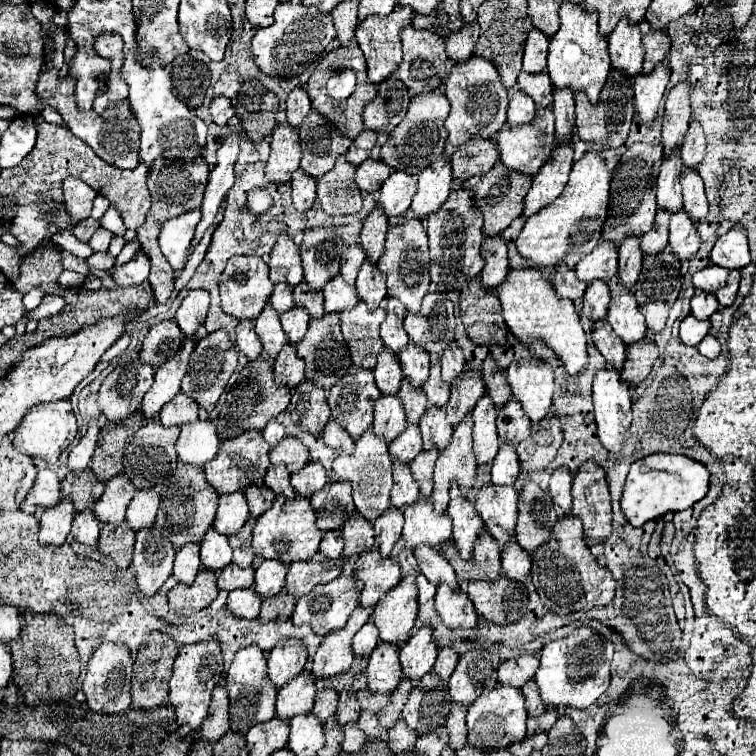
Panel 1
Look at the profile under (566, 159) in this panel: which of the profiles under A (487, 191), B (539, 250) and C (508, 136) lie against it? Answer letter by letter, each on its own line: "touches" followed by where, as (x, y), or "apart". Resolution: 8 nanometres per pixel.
A: touches (525, 195)
B: touches (557, 196)
C: touches (545, 162)

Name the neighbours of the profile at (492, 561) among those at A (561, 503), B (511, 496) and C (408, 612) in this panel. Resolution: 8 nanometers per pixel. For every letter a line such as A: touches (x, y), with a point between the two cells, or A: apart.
A: apart
B: touches (492, 537)
C: apart

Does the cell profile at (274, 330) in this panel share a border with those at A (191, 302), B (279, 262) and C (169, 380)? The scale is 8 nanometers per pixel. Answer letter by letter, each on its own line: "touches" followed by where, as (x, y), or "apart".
A: apart
B: apart
C: apart

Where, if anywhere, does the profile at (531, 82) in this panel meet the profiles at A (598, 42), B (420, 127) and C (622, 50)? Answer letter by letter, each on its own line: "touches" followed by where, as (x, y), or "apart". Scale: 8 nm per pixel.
A: touches (549, 78)
B: apart
C: apart

